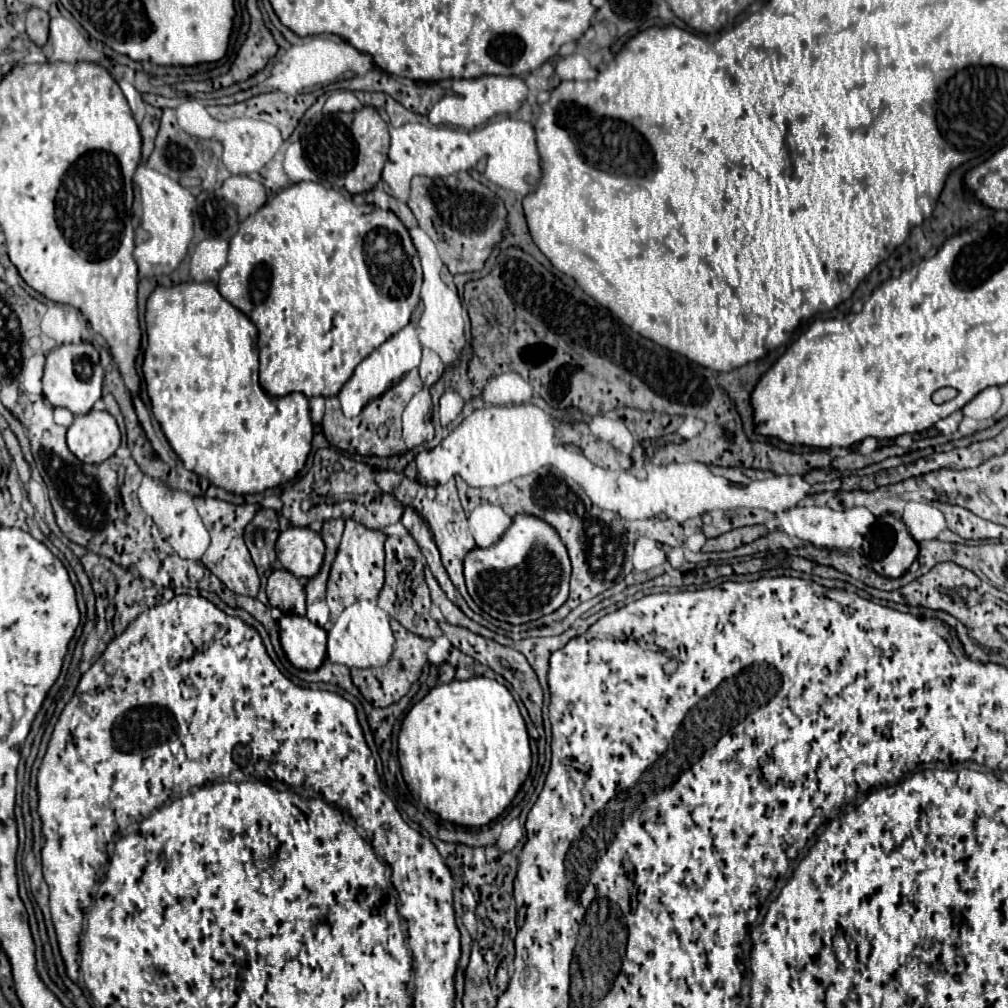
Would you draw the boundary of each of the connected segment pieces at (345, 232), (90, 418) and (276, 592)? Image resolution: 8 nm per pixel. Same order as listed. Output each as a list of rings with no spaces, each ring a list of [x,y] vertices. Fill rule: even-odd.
[[[299,182],[293,184],[281,192],[277,192],[263,208],[259,208],[259,212],[251,214],[249,218],[245,218],[239,224],[237,234],[231,238],[229,244],[229,258],[225,268],[219,274],[219,282],[217,288],[221,292],[221,296],[233,304],[235,308],[239,308],[259,330],[259,382],[261,388],[269,394],[269,396],[287,396],[291,392],[301,392],[307,398],[313,396],[337,396],[339,390],[343,388],[343,384],[351,378],[355,366],[367,358],[377,346],[381,346],[387,338],[391,338],[395,332],[399,332],[403,326],[409,324],[409,316],[415,310],[415,306],[419,304],[419,290],[421,290],[421,264],[419,264],[419,256],[417,250],[411,242],[411,236],[407,232],[407,228],[403,226],[403,222],[387,210],[381,210],[373,204],[363,204],[363,206],[355,206],[352,198],[343,195],[341,190],[335,188],[323,188],[320,182]]]
[[[91,410],[85,416],[77,416],[67,430],[69,450],[85,464],[101,464],[121,444],[121,432],[115,418],[109,412]]]
[[[277,570],[267,580],[269,604],[283,614],[305,614],[305,590],[303,584],[287,570]]]

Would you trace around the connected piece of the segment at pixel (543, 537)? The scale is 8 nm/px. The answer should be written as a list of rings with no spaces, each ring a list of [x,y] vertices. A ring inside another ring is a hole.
[[[517,514],[507,532],[489,548],[473,548],[465,556],[467,590],[489,616],[523,624],[555,612],[569,596],[571,562],[559,534],[545,520]]]

